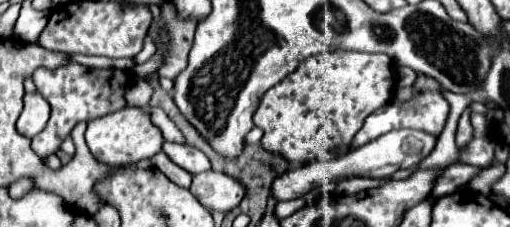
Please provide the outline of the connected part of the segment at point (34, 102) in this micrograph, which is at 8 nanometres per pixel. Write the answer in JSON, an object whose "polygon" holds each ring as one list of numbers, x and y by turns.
{"polygon":[[36,92,36,94,26,94,24,96,24,110,16,122,16,130,26,136,32,138,36,134,40,134,48,122,50,116,50,106,48,102]]}

